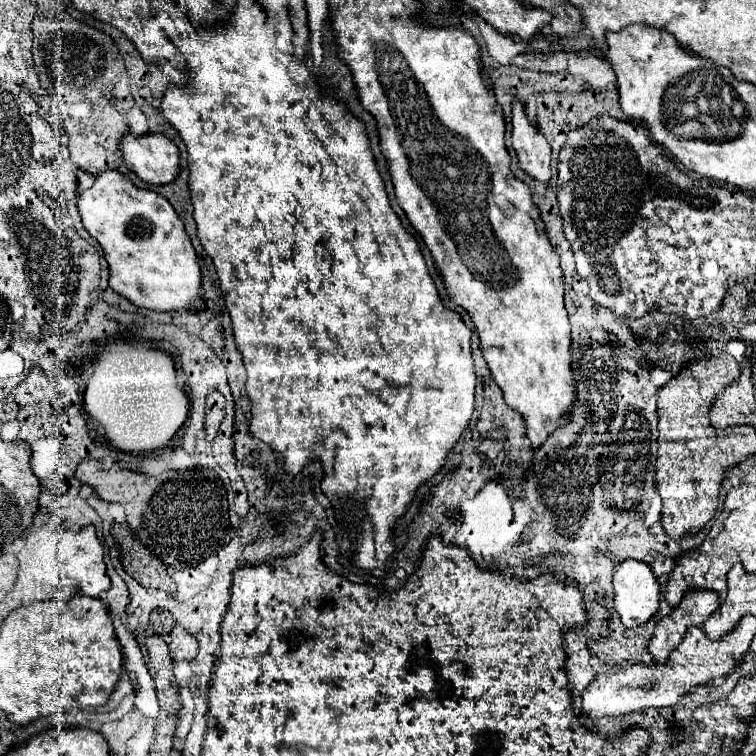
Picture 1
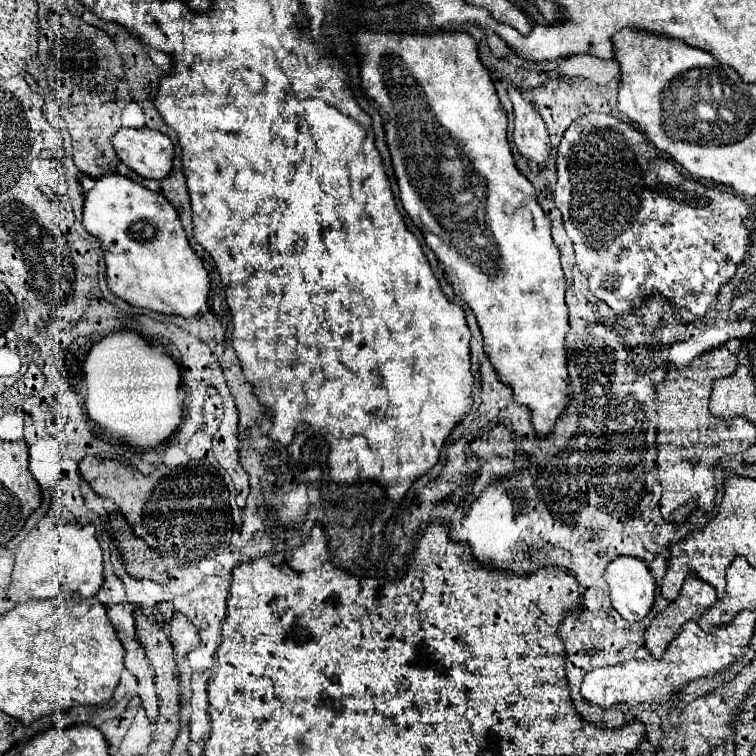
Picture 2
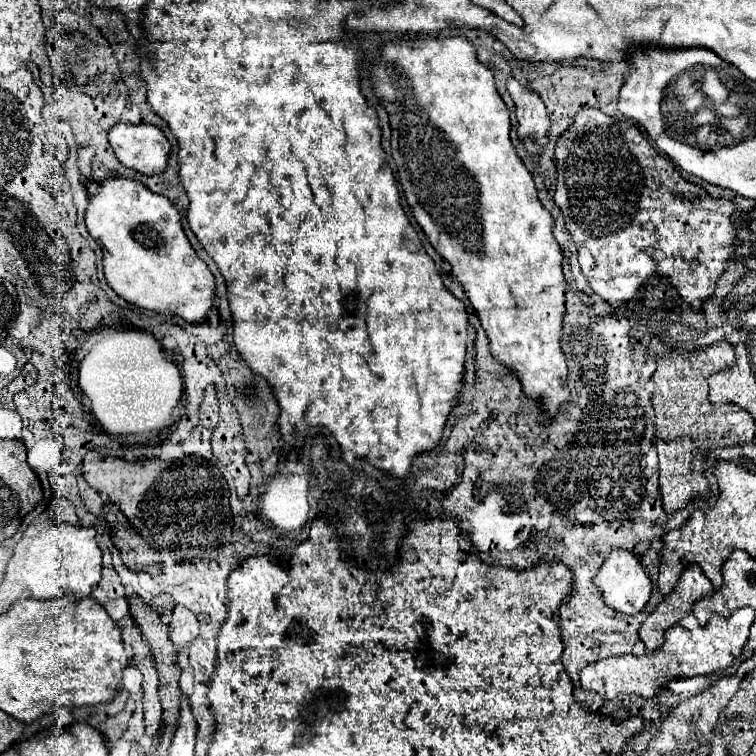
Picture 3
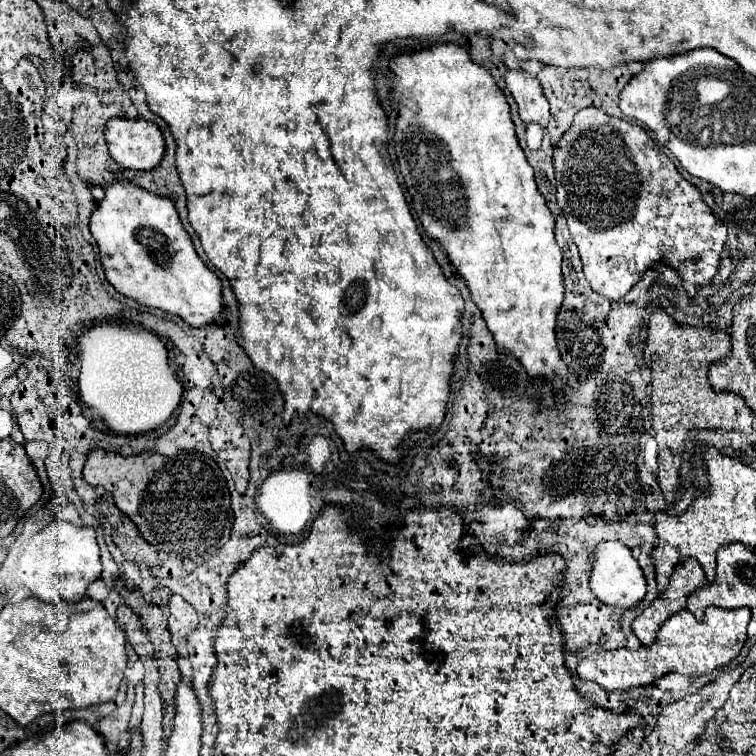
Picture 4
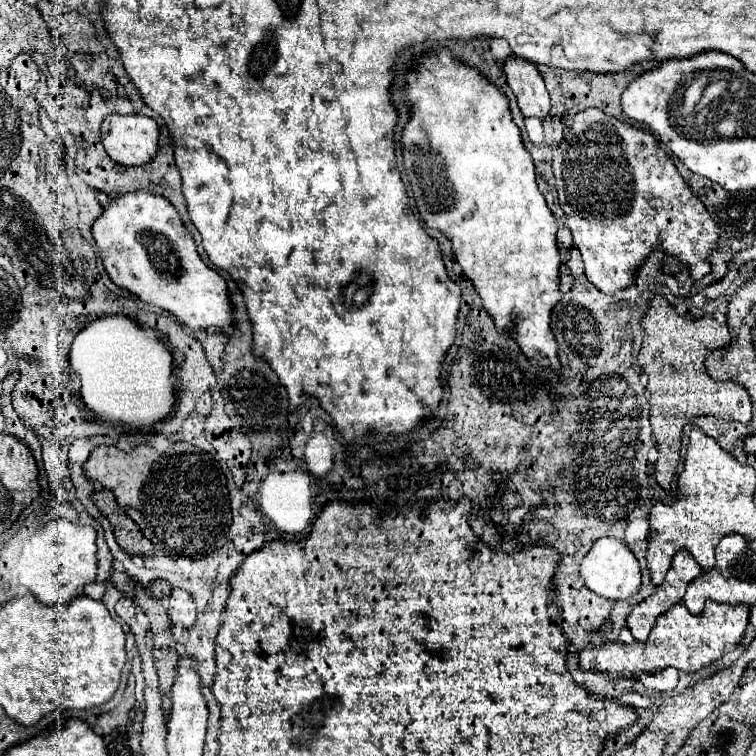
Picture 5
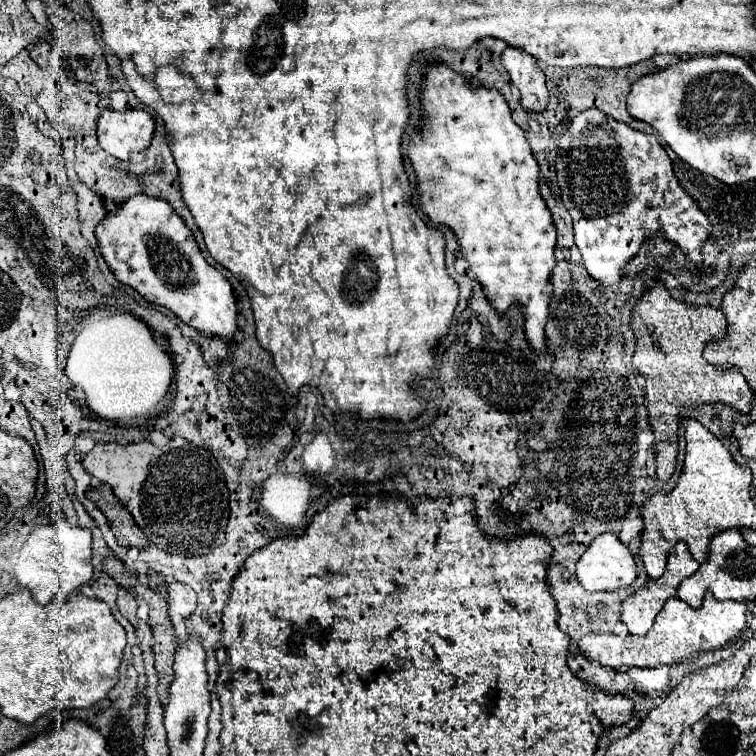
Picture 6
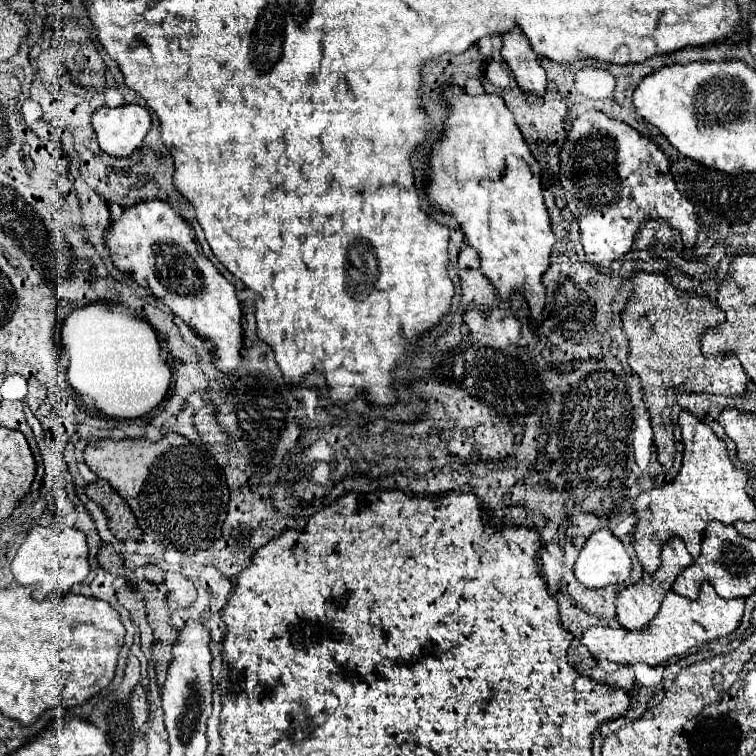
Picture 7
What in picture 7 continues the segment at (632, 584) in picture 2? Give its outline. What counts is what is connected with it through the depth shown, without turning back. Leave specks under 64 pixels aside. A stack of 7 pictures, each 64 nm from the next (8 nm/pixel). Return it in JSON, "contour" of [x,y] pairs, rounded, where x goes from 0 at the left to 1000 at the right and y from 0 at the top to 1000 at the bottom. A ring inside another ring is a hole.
{"contour":[[[796,698],[778,712],[759,746],[759,759],[775,778],[823,772],[833,765],[833,757],[836,741],[825,720],[804,698]]]}

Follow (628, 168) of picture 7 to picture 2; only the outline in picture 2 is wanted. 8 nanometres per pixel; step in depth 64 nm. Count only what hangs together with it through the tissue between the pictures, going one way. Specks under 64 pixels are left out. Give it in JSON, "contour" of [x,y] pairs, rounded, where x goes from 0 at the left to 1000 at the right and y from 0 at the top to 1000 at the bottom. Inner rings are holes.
{"contour":[[[791,148],[770,153],[746,175],[735,220],[738,241],[733,267],[743,280],[749,310],[759,323],[765,357],[775,365],[783,389],[817,418],[833,415],[868,389],[892,399],[897,407],[913,410],[918,418],[931,418],[947,402],[952,378],[971,368],[974,354],[989,339],[992,307],[981,291],[995,280],[995,270],[963,251],[950,251],[902,233],[831,161]]]}

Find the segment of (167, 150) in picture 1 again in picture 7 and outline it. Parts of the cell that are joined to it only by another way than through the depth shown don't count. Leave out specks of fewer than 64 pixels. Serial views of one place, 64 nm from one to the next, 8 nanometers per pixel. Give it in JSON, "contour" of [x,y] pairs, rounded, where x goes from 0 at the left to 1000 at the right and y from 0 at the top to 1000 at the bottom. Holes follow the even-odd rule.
{"contour":[[[167,138],[159,143],[135,140],[122,153],[130,190],[140,204],[164,209],[177,198],[185,198],[198,172],[198,151],[183,138]]]}

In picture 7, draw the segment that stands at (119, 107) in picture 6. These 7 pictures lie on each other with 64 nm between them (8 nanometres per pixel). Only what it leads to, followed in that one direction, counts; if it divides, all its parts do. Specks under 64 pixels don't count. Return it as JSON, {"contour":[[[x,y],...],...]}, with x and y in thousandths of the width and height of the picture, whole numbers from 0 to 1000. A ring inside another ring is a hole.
{"contour":[[[138,108],[138,130],[140,139],[149,143],[167,136],[159,119],[156,119],[156,116],[151,116],[151,114],[143,114],[143,116],[140,116],[140,108]]]}

